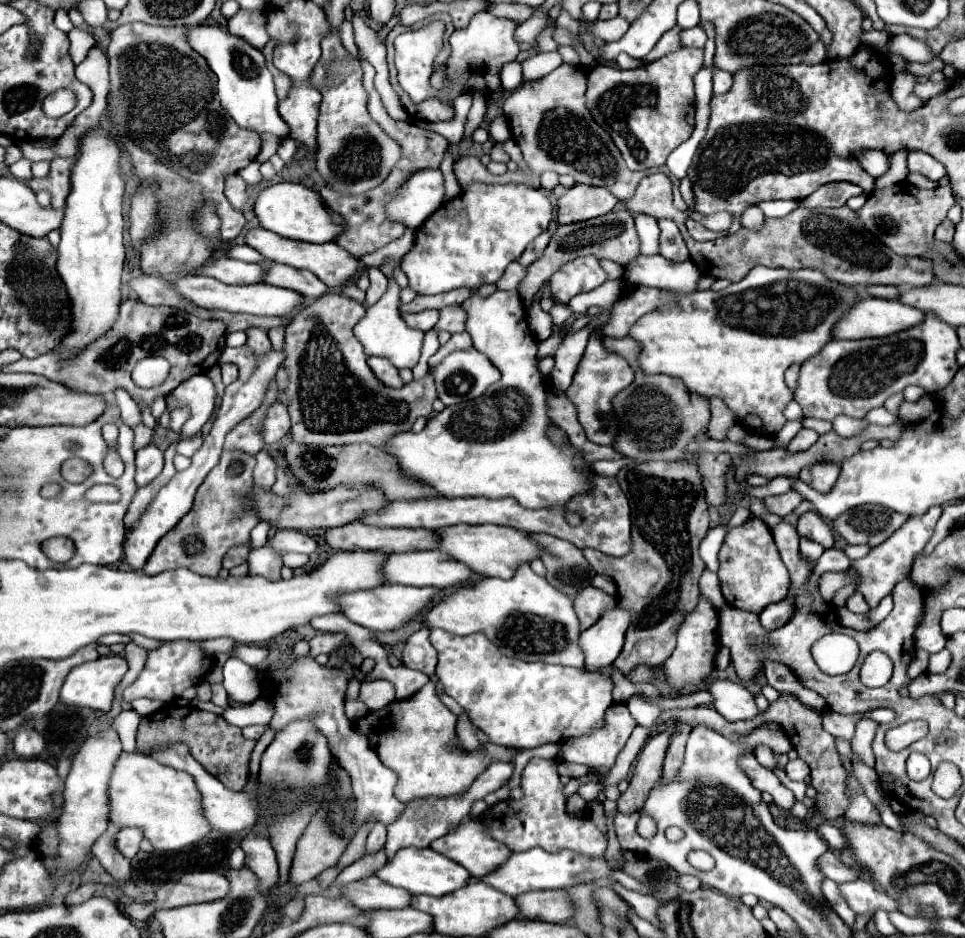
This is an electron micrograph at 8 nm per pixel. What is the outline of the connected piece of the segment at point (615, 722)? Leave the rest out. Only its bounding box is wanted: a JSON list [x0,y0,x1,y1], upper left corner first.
[558,704,636,768]

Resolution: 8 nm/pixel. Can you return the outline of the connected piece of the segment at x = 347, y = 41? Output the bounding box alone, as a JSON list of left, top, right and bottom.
[340,22,358,56]

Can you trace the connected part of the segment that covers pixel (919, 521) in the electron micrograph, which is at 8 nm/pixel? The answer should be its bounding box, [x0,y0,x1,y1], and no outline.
[852,506,942,608]

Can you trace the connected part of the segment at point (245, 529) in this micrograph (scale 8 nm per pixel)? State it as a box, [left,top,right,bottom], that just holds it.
[144,452,260,576]

